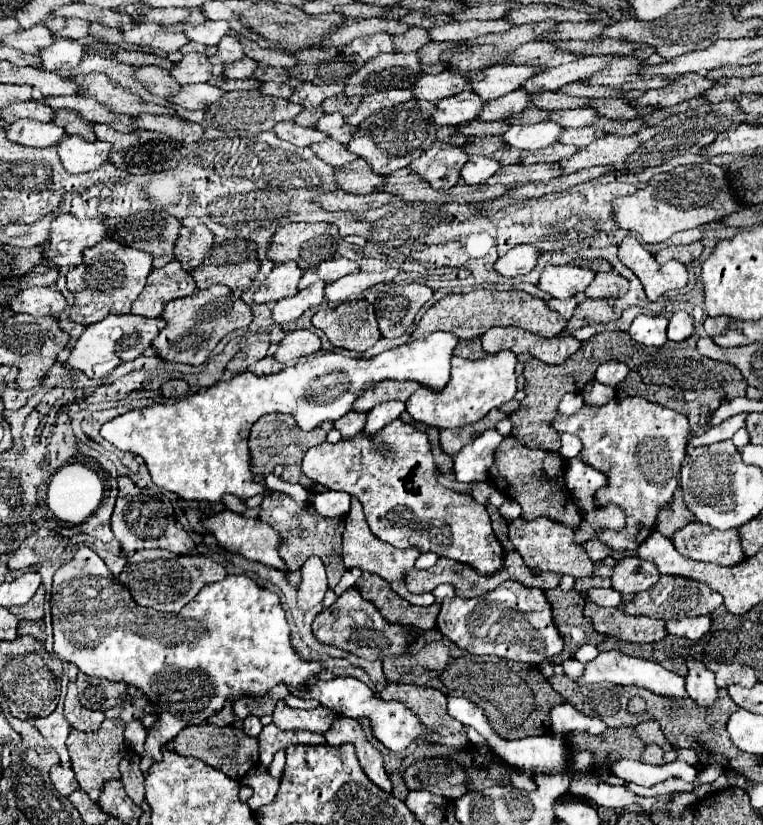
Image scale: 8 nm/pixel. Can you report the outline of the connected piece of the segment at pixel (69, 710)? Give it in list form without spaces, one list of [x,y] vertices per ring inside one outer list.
[[[71,682],[67,688],[67,696],[65,696],[65,708],[63,708],[63,716],[67,718],[71,728],[77,728],[81,732],[95,732],[99,728],[99,724],[105,720],[103,712],[95,712],[95,710],[85,710],[79,704],[77,698],[77,688]]]

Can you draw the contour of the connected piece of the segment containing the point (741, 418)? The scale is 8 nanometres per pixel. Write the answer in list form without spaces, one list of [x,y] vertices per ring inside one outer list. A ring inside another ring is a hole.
[[[747,414],[731,416],[729,420],[721,422],[719,426],[709,428],[703,436],[691,438],[689,440],[689,446],[705,446],[705,444],[715,444],[715,442],[721,442],[721,440],[727,440],[727,438],[731,438],[745,424],[745,418],[747,418]]]

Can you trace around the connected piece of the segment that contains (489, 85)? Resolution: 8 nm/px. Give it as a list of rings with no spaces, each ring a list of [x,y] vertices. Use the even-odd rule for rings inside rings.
[[[493,64],[471,76],[471,90],[483,100],[501,98],[523,86],[531,76],[543,72],[539,66],[529,64]]]

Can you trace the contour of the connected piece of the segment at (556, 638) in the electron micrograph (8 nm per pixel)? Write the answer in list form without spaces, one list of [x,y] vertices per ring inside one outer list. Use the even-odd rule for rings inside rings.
[[[511,580],[477,598],[445,598],[437,616],[437,628],[459,648],[471,654],[493,654],[505,660],[534,665],[561,654],[565,646],[563,636],[555,628],[551,604],[547,602],[545,592]]]

